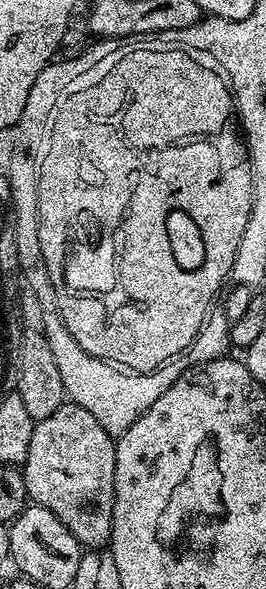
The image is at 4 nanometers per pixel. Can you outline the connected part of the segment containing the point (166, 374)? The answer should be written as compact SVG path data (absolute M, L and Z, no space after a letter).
M213 309L209 311L191 345L175 355L170 362L157 371L129 373L125 368L109 363L107 359L99 359L86 353L86 349L82 349L82 345L78 345L78 341L71 335L70 329L66 329L59 315L58 321L52 319L50 354L62 376L65 396L76 406L86 409L86 413L90 413L90 417L94 417L94 421L98 421L98 425L102 425L108 435L119 437L126 433L126 429L130 429L130 425L134 425L134 421L138 421L138 417L142 417L142 413L146 413L146 409L150 409L150 405L154 405L154 401L158 401L158 397L162 397L162 393L166 393L166 389L170 389L170 385L174 385L174 381L178 381L183 371L196 367L199 363L225 358L229 354L229 326L230 315Z

